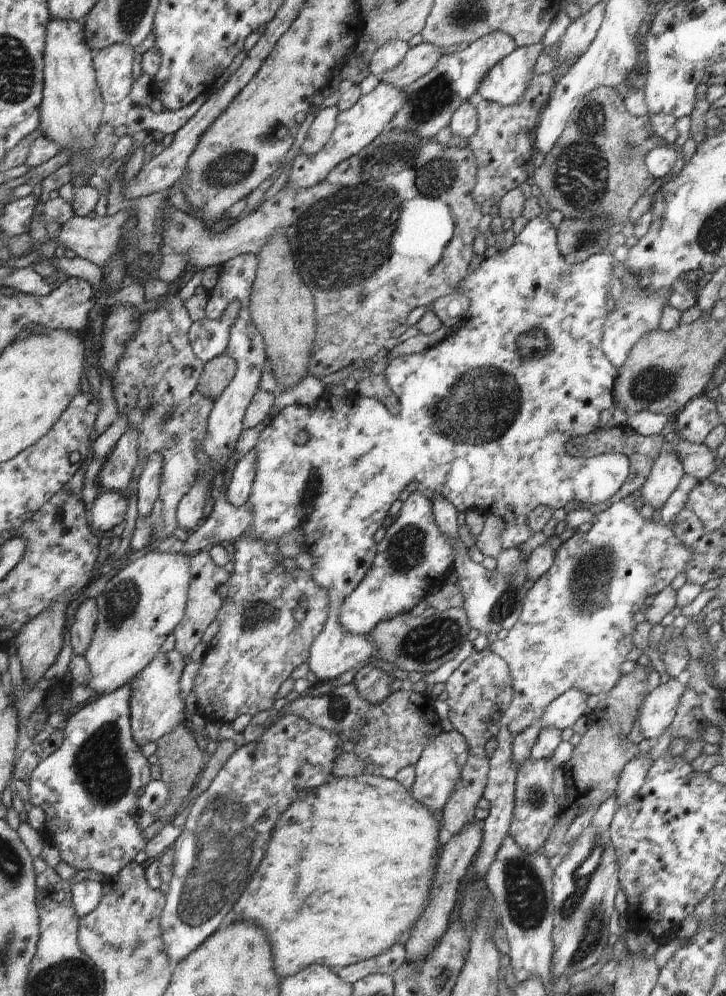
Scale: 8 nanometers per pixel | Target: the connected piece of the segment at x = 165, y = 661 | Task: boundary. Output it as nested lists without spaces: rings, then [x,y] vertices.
[[[176,649],[167,653],[158,652],[150,664],[127,683],[131,686],[131,735],[139,747],[171,733],[176,725],[182,724],[186,719],[185,700],[180,697],[180,677],[185,665],[183,654]]]

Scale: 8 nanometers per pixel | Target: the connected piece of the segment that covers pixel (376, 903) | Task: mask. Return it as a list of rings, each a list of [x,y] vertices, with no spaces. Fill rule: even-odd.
[[[364,773],[357,777],[336,777],[328,784],[323,784],[312,789],[304,800],[291,804],[286,812],[283,812],[276,823],[270,842],[267,844],[263,859],[258,865],[258,870],[251,876],[246,890],[234,905],[229,921],[252,920],[260,928],[268,930],[268,940],[274,954],[274,968],[279,978],[287,977],[310,965],[322,965],[325,967],[345,967],[360,961],[370,960],[388,952],[399,941],[399,937],[409,934],[410,930],[421,919],[421,914],[426,910],[431,899],[431,888],[437,872],[437,852],[439,840],[443,834],[439,828],[433,812],[419,803],[409,788],[402,786],[396,779],[387,779],[381,776]]]

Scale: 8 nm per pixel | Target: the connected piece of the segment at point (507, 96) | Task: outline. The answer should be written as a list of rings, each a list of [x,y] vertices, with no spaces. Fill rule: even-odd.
[[[542,44],[516,47],[486,73],[478,85],[476,99],[497,102],[504,106],[517,103],[528,90],[535,75],[538,57],[544,51]]]

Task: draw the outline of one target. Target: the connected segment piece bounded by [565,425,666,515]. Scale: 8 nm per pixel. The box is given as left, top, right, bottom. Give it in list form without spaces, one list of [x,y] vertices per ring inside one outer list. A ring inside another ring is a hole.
[[[620,425],[614,426],[610,429],[594,431],[584,435],[583,437],[572,437],[570,440],[567,440],[565,447],[567,454],[570,456],[578,457],[595,456],[596,454],[620,454],[626,455],[630,462],[630,475],[621,486],[621,489],[614,494],[610,500],[600,505],[586,506],[586,508],[592,511],[595,515],[608,508],[610,504],[623,499],[626,495],[637,495],[640,488],[642,488],[643,484],[645,483],[654,461],[658,458],[659,452],[661,451],[664,443],[666,442],[664,441],[664,435],[662,433],[644,436],[638,434],[634,429],[631,429],[628,426]]]

